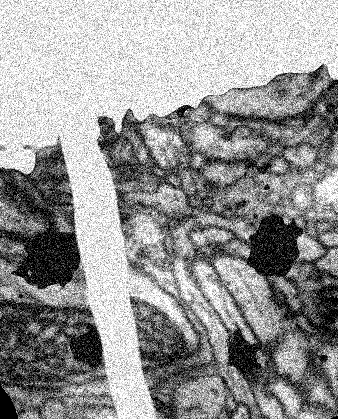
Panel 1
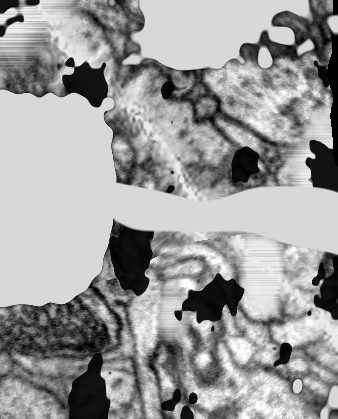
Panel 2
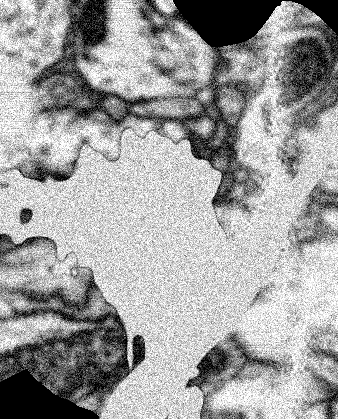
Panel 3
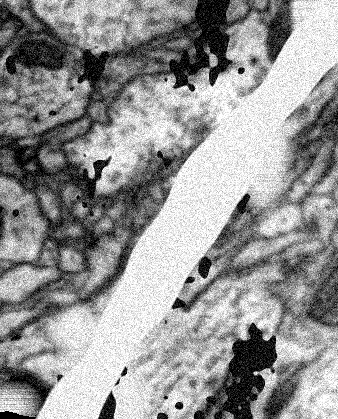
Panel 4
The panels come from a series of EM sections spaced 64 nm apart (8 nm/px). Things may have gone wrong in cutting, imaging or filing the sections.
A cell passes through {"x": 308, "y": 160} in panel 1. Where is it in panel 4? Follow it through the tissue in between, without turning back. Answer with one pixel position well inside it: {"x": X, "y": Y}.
{"x": 49, "y": 157}

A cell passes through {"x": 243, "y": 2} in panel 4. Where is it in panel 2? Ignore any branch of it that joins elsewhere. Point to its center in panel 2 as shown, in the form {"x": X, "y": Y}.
{"x": 102, "y": 4}

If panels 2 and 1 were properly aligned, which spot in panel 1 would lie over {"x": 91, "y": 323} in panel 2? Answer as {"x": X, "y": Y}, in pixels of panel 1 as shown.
{"x": 144, "y": 316}

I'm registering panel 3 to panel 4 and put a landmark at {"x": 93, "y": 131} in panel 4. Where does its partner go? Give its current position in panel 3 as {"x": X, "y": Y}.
{"x": 135, "y": 116}

